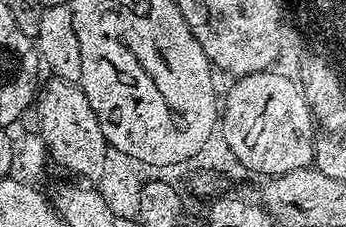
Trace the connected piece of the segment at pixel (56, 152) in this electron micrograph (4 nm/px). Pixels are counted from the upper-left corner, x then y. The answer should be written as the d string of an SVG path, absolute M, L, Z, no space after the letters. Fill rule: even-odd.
M51 77L49 81L43 81L36 94L36 105L40 112L40 137L46 144L46 153L70 173L67 175L78 180L97 180L104 172L104 156L108 143L104 132L100 132L96 112L92 112L92 104L88 104L88 96L84 96L78 82L65 82L56 77Z

